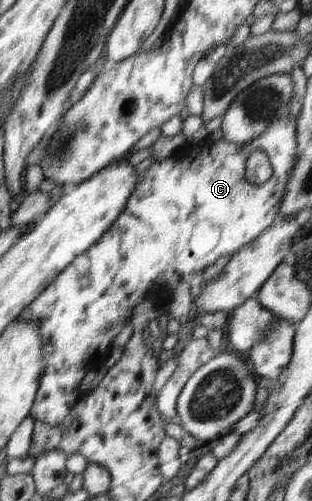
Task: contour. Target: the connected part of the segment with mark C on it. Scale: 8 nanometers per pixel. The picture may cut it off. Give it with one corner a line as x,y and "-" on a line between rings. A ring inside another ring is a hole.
291,114
287,117
280,117
271,125
271,127
269,127
269,129
267,129
267,131
265,131
265,133
261,133
259,137
255,137
252,141
240,145
223,139
217,140
216,142
207,142
207,138
208,135
199,143
185,141
175,154
171,154
164,160
159,160
151,164
151,166
145,170
143,177
139,176
136,183
136,189
133,190
132,196
126,201
125,210
123,210
121,216
111,224
111,227
103,234
103,237
100,237
100,239
87,249
85,253
74,256
73,261
71,261
65,269
62,269
62,272
58,277
55,280
50,281
49,285
46,285
46,288
29,305
26,305
25,309
22,309
21,313
16,317
16,319
32,319
32,321
36,321
36,323
38,323
38,328
40,329
41,349
44,355
44,370
40,379
39,389
35,394
33,407
31,407
30,411
30,416
34,420
41,421
50,427
56,427
61,425
69,414
71,414
71,410
75,408
78,398
82,396
81,394
77,395
76,389
79,389
80,383
89,370
94,369
103,363
105,355
110,351
112,346
114,346
113,341
115,341
115,337
123,331
123,327
127,327
127,325
130,324
135,305
140,301
143,301
145,303
154,304
157,308
163,310
169,309
168,302
171,301
171,292
173,292
179,283
191,281
193,277
202,273
205,267
213,265
213,263
222,255
233,255
234,253
237,253
244,245
251,243
255,238
261,235
261,233
263,233
276,219
279,212
279,205
286,192
286,185
288,184
294,161
296,161
296,118
-
210,143
211,147
205,149
204,145
-
255,150
264,151
268,155
270,164
272,165
272,176
263,183
263,185
258,185
256,187
253,183
249,183
245,177
247,158
-
165,291
169,292
169,294
164,297
163,293

